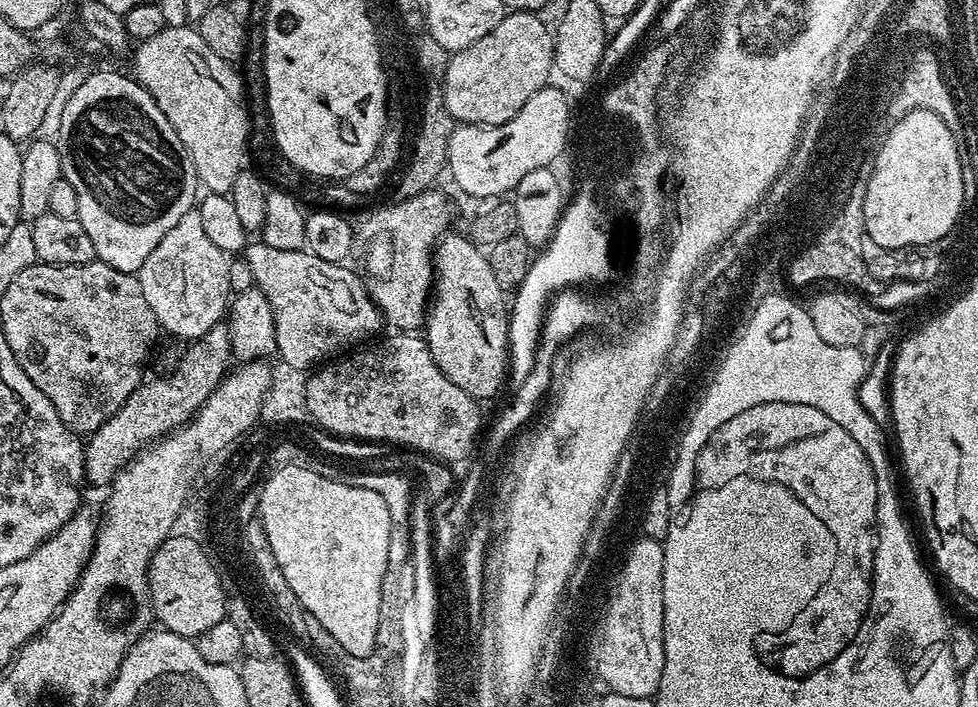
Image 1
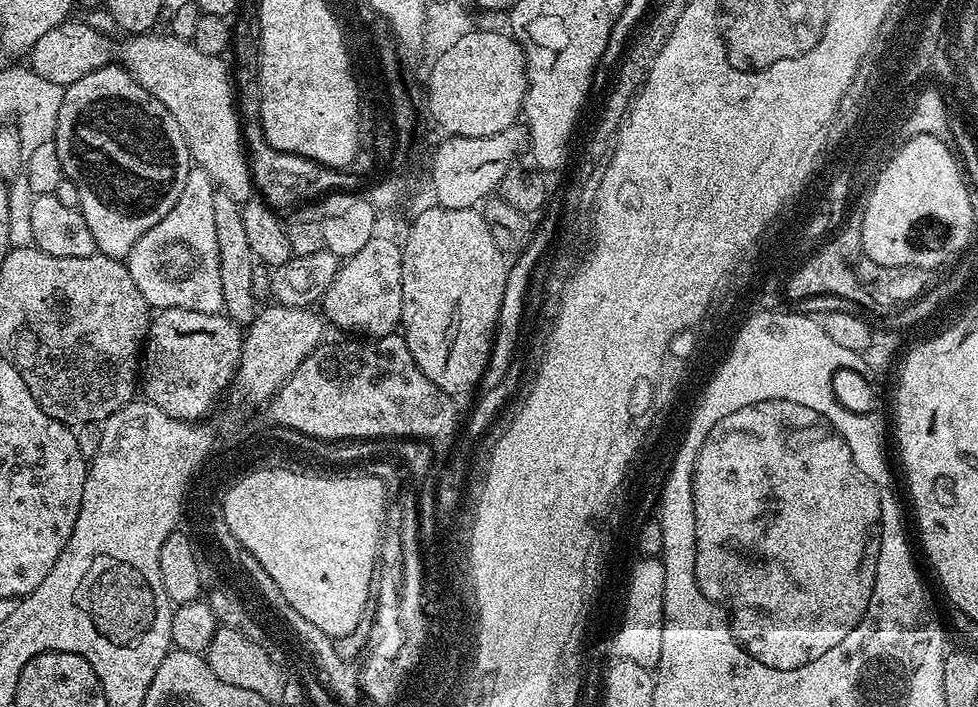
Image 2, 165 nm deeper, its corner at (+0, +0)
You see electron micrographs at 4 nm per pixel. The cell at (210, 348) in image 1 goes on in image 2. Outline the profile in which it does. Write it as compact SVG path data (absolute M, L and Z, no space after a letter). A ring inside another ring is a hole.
M217 190L214 194L214 234L218 238L218 275L222 277L222 302L224 303L223 315L229 316L234 323L247 326L254 322L258 311L256 304L256 268L258 261L250 250L248 235L242 223L241 205L230 198L230 194Z

